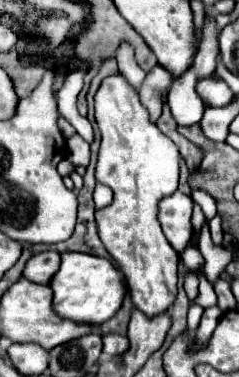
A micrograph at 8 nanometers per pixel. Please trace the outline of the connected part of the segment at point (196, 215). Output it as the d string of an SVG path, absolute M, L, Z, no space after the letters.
M195 203L193 207L192 226L193 226L193 230L197 233L197 236L193 238L190 241L190 243L193 243L198 239L204 221L205 221L205 216L203 212L201 208Z

